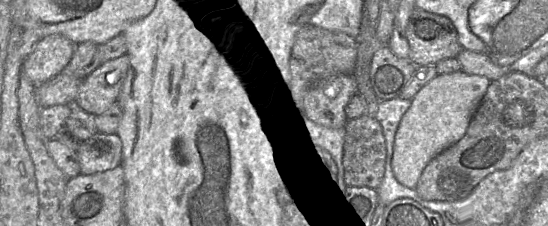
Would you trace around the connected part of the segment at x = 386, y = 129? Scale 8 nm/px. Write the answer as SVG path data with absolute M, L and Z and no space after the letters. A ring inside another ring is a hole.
M396 98L379 103L377 107L372 107L370 112L367 113L373 115L382 127L386 141L386 163L392 164L395 134L403 115L410 105L411 101Z

